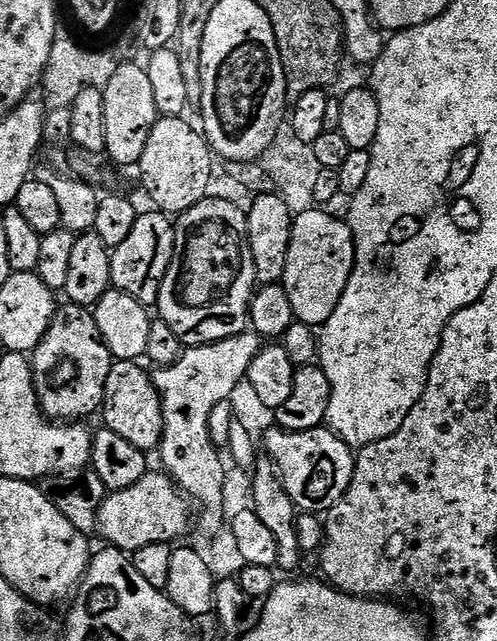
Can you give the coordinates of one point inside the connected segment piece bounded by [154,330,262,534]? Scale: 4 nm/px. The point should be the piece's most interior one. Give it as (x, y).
(203, 375)

